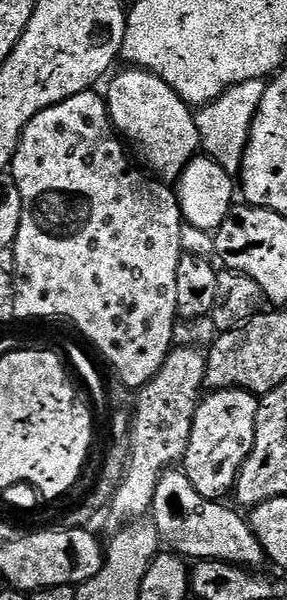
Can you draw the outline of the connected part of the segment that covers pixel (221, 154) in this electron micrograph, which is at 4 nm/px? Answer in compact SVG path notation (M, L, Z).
M263 79L246 81L242 85L231 87L226 93L219 95L214 102L203 104L195 112L196 128L200 134L203 154L209 159L218 161L218 165L222 165L222 169L226 169L234 177L239 176L252 122L262 105L265 86Z

